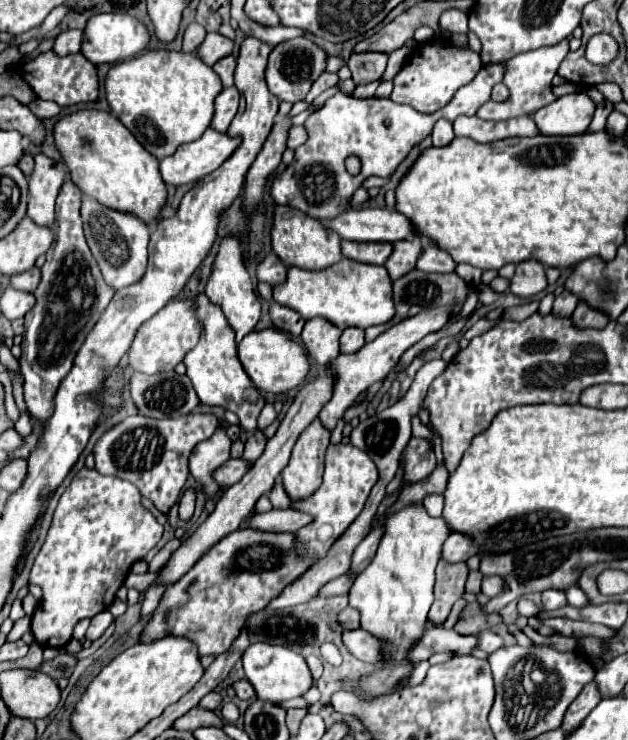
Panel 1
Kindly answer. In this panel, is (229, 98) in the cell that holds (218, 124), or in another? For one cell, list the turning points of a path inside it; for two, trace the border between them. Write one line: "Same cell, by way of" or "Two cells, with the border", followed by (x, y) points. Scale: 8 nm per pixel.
Same cell, by way of (219, 110)

